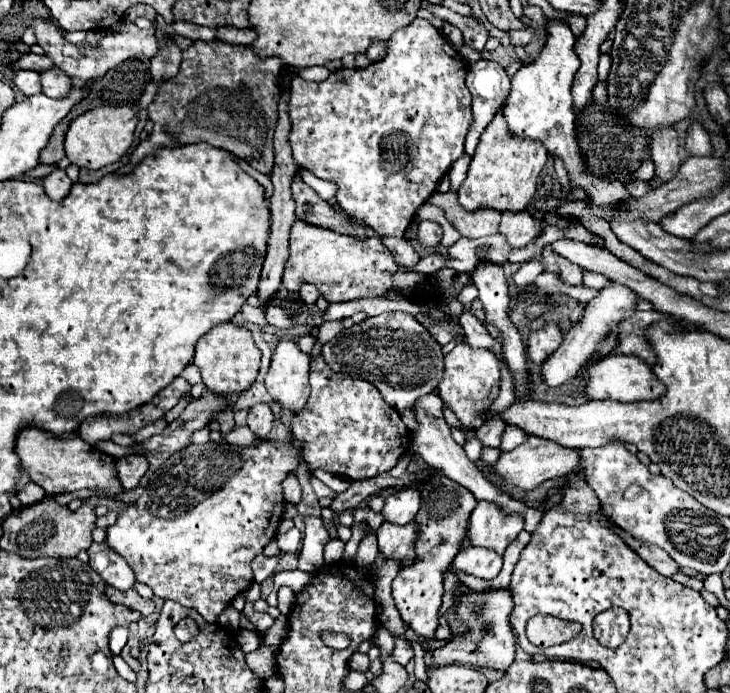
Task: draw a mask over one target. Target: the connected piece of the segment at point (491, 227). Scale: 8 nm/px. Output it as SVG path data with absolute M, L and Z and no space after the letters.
M434 192L428 200L430 204L444 210L448 222L466 238L482 238L490 234L498 234L500 226L500 214L494 210L478 210L478 212L464 212L462 206L458 206L456 192Z

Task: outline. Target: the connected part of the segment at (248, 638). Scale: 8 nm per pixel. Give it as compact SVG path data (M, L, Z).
M236 630L236 640L238 640L240 648L242 648L246 654L254 652L254 650L260 648L260 644L262 644L262 638L260 638L260 634L258 634L256 630Z

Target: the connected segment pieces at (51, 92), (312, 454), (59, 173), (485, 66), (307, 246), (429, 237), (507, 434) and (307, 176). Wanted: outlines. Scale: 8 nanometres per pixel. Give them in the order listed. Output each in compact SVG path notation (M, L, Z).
M46 70L42 72L42 92L50 98L66 98L72 90L72 78L66 78L62 70Z
M318 356L310 362L310 386L312 394L306 408L292 420L292 434L304 442L304 458L308 468L322 468L330 474L348 476L350 480L366 480L396 466L398 458L410 446L410 432L404 426L400 414L386 406L384 398L378 394L378 390L374 390L374 386L370 386L370 382L332 372L330 366Z
M54 170L52 174L48 174L46 178L44 178L44 190L46 190L46 194L52 198L52 200L56 200L56 202L60 202L60 200L64 200L68 194L70 194L70 190L72 190L72 186L74 186L74 182L66 176L66 172L64 170Z
M482 58L480 62L468 66L466 86L472 94L472 114L474 114L472 130L466 138L466 154L472 156L482 130L502 108L506 94L510 92L510 78L498 62Z
M296 218L290 230L290 256L282 276L282 286L286 286L286 290L298 292L302 284L314 284L328 302L378 298L386 290L404 290L392 284L392 274L396 270L394 258L382 244L380 236L358 240L354 236L310 226L308 222Z
M420 222L418 224L418 242L424 246L424 248L436 248L442 240L442 226L436 224L436 222Z
M506 426L504 434L502 434L502 444L500 444L500 450L506 452L506 450L514 450L518 444L522 444L524 440L528 438L528 434L524 430L518 430L516 426Z
M304 168L298 174L321 198L325 200L334 198L334 194L337 191L335 183L317 178L312 172Z

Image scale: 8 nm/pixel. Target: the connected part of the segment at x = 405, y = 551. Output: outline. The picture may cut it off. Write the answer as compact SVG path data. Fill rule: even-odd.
M384 522L378 530L378 550L384 558L390 560L412 560L414 558L414 538L416 538L416 524L396 526L390 522Z

